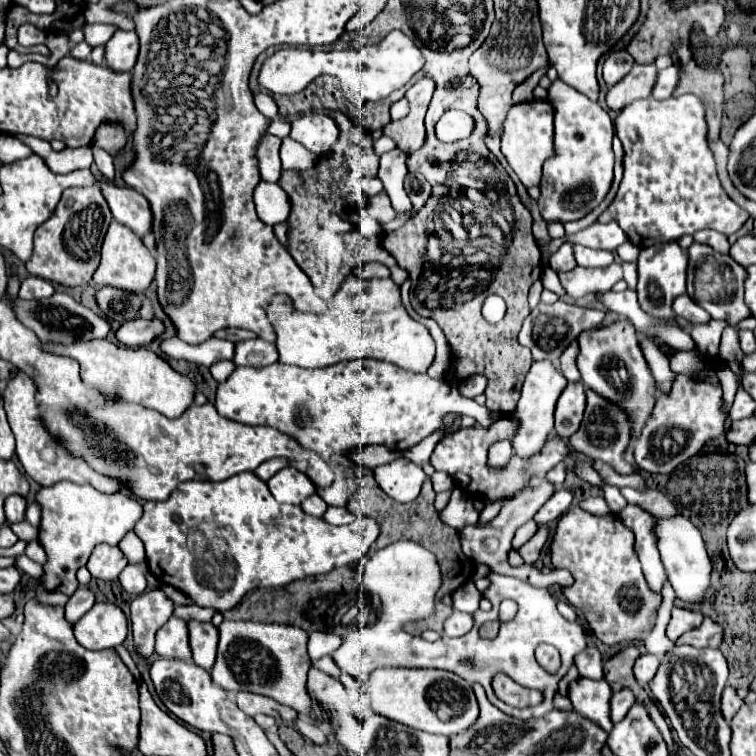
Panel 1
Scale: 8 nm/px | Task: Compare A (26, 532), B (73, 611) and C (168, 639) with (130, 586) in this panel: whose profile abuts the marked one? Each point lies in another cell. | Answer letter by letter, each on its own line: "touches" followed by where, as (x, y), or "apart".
A: apart
B: apart
C: apart

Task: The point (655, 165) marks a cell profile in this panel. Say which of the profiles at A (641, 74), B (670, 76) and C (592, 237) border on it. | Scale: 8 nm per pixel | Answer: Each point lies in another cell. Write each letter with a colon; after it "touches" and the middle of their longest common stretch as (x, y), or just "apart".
A: touches (632, 102)
B: touches (662, 99)
C: touches (618, 226)

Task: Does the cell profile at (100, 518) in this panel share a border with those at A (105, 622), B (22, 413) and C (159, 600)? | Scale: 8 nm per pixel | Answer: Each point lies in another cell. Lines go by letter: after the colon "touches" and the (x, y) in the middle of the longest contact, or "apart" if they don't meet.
A: apart
B: touches (82, 484)
C: apart

